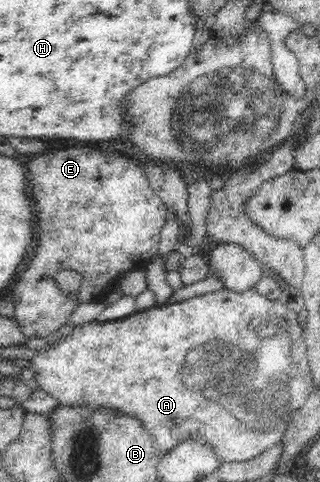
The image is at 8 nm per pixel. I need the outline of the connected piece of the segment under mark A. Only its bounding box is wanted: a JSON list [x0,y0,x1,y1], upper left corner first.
[30,288,284,463]

